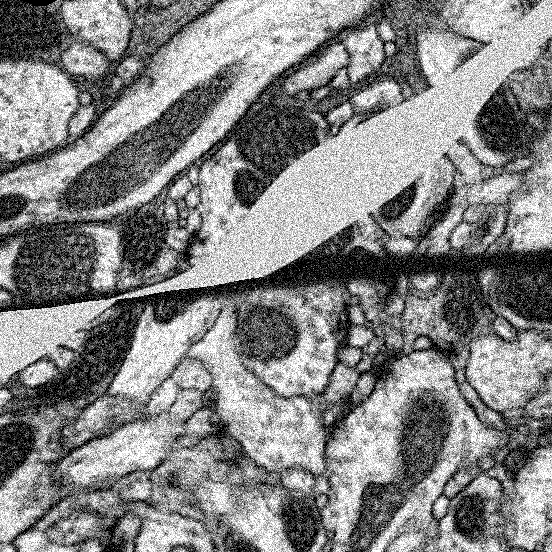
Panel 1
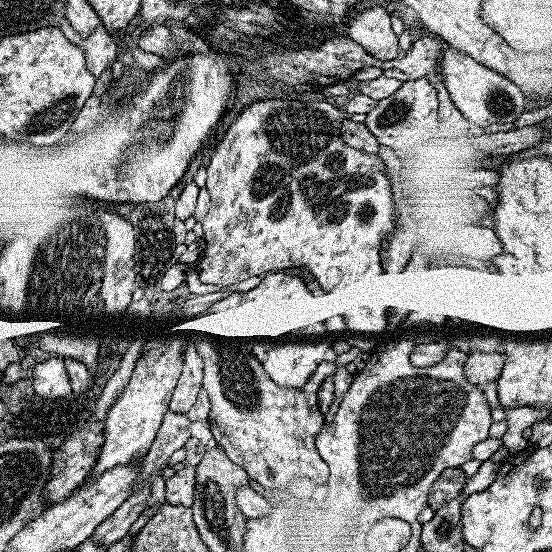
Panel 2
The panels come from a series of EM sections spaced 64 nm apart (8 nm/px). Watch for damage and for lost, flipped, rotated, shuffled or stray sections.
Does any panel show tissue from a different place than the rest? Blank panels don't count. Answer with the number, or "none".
none

